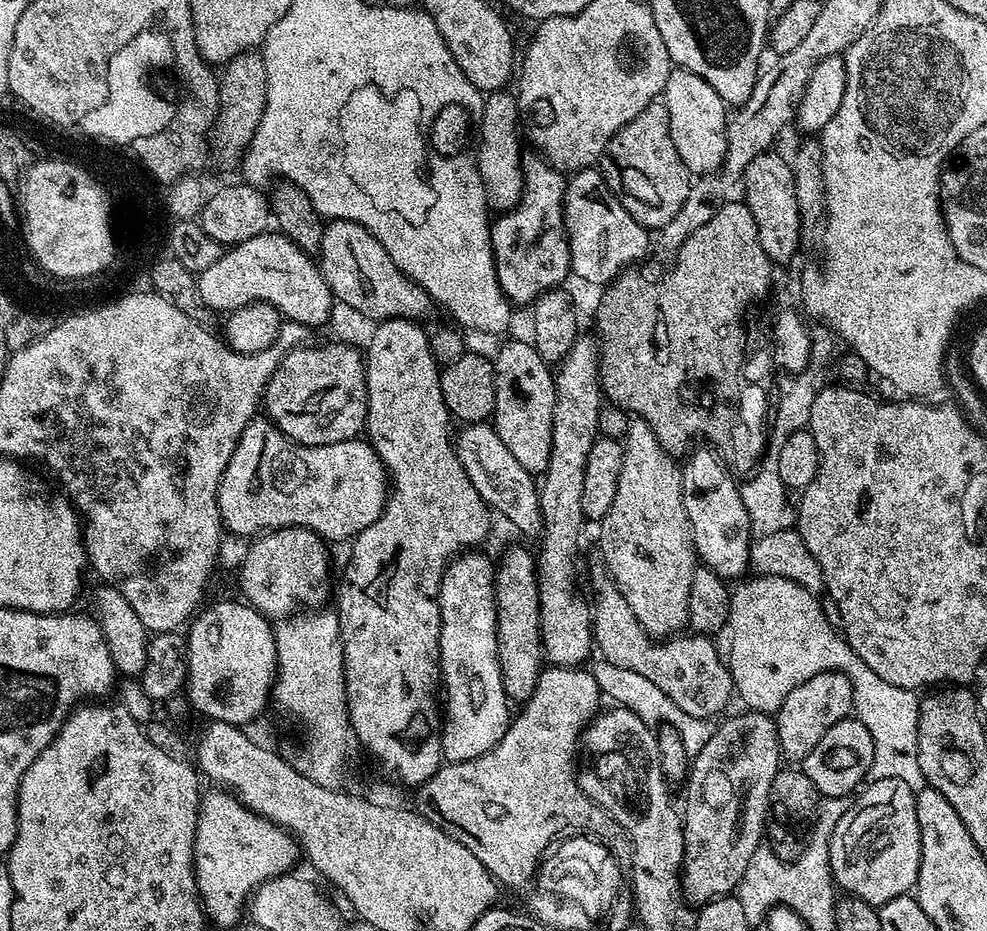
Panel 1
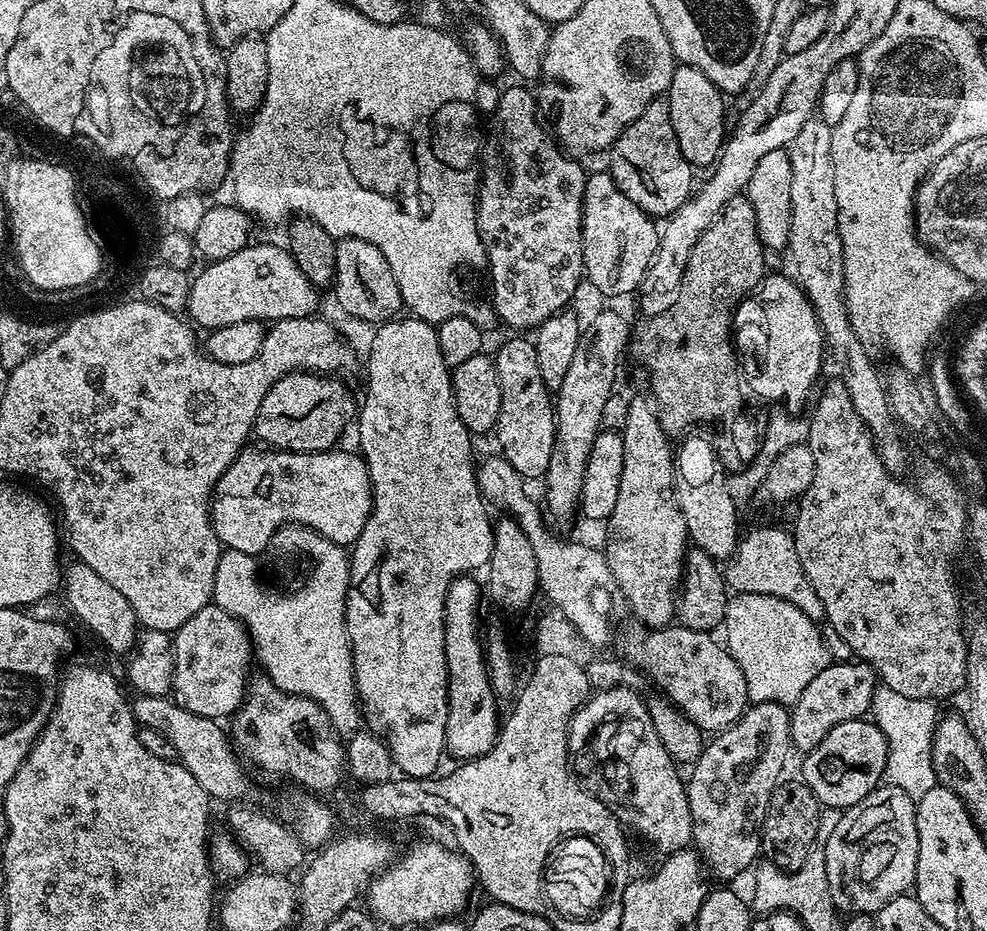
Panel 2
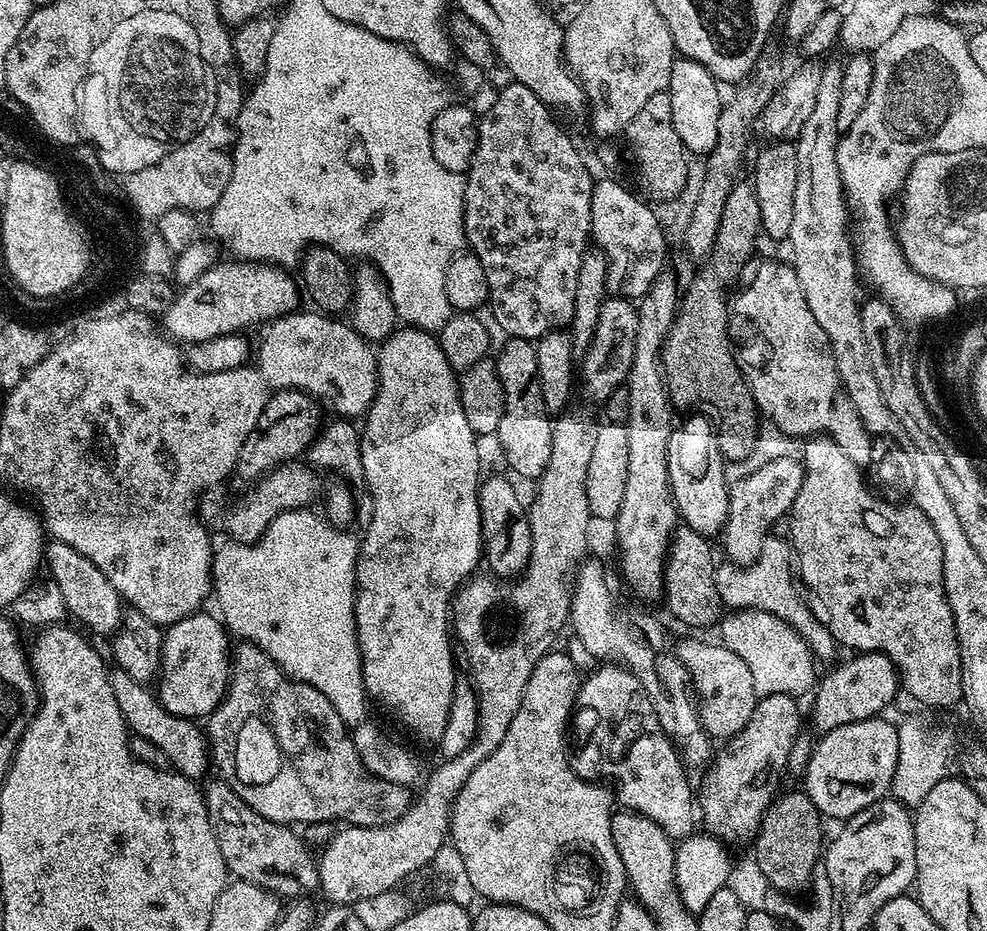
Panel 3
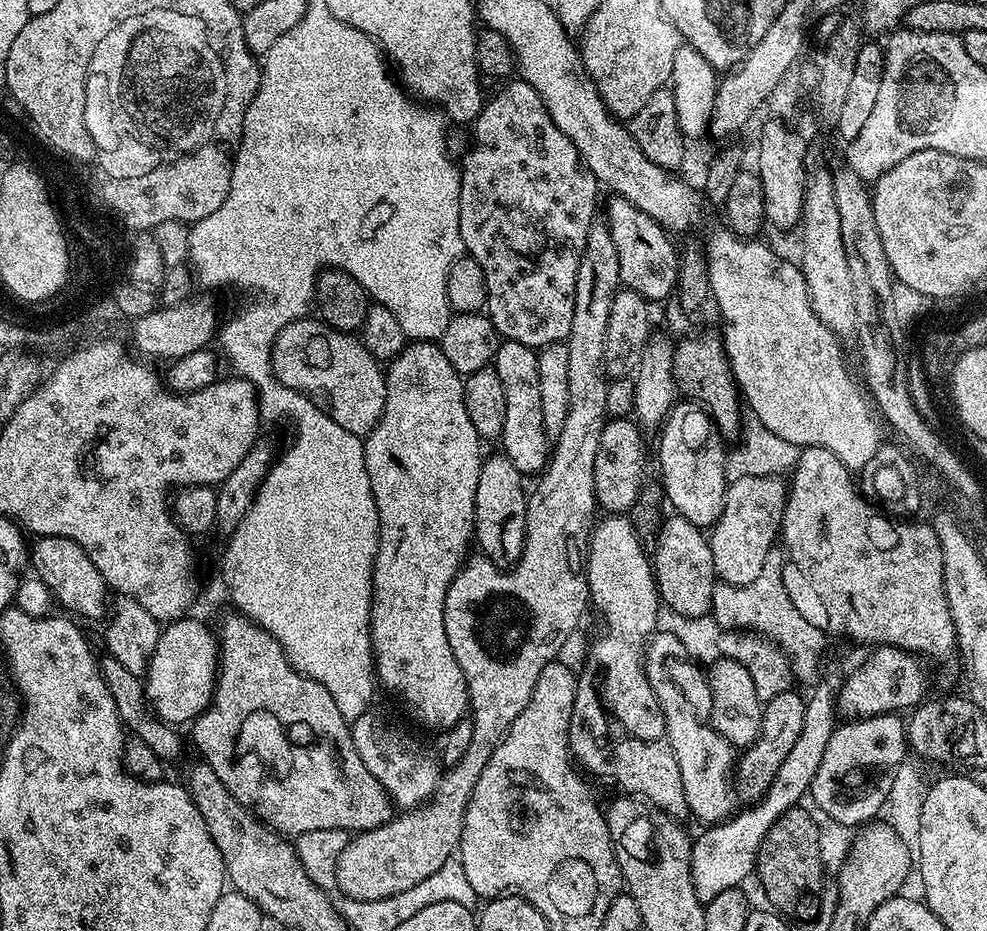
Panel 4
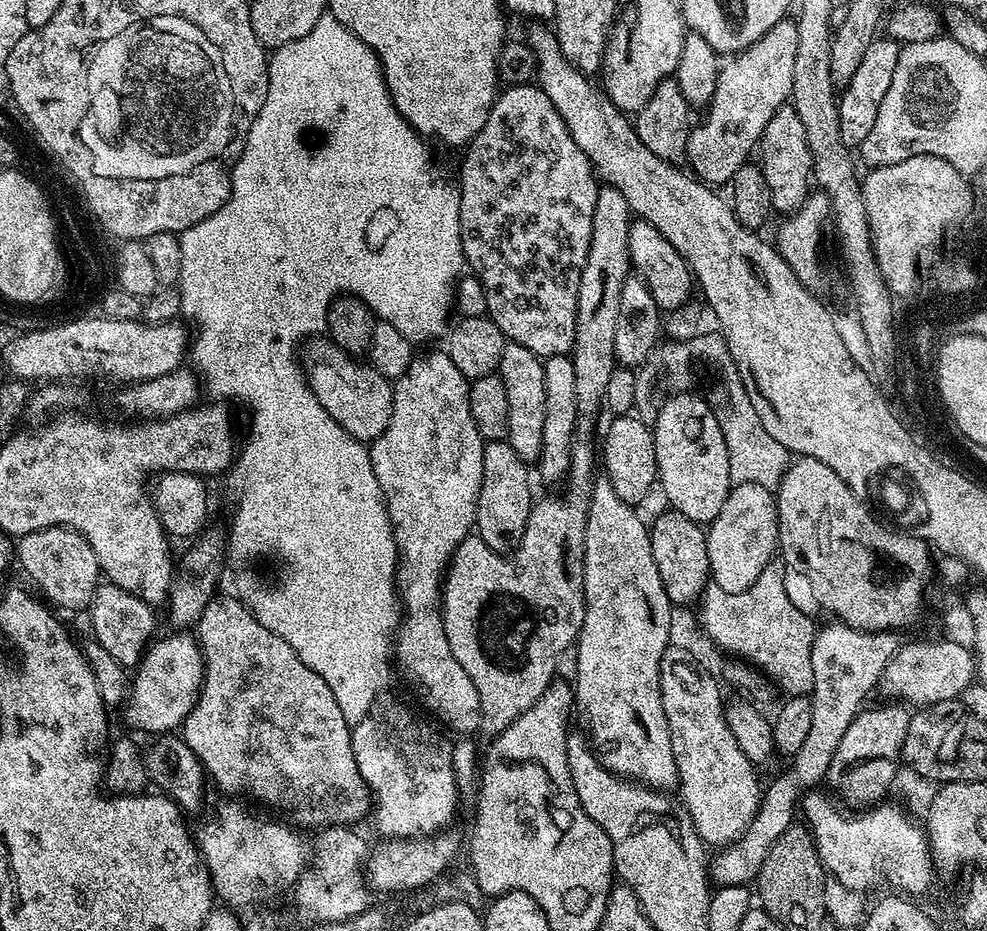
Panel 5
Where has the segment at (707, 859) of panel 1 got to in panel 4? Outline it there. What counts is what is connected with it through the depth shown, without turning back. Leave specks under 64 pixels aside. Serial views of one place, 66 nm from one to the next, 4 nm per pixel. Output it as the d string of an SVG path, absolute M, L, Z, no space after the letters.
M789 690L770 698L763 705L762 726L760 733L754 743L739 753L734 764L734 788L748 799L755 802L764 795L764 792L774 782L778 774L778 766L786 759L786 754L794 750L794 742L798 742L798 734L802 734L802 718L804 717L804 706L806 700L799 696L795 690Z

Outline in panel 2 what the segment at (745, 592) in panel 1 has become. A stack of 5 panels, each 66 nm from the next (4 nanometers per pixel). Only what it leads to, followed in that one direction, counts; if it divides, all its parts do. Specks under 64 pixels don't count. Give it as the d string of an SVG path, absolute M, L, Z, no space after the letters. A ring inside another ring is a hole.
M796 618L800 620L732 620L725 619L722 625L722 632L728 635L726 647L728 653L735 658L738 666L746 678L748 687L748 698L752 704L762 702L774 702L791 706L796 699L818 678L818 674L830 662L828 648L824 645L824 640L820 637L821 625L817 621L807 618ZM877 687L870 716L888 740L885 781L903 789L914 801L920 800L927 791L937 787L933 768L932 739L936 736L937 705L931 700L906 698L906 694L894 694L894 690Z

